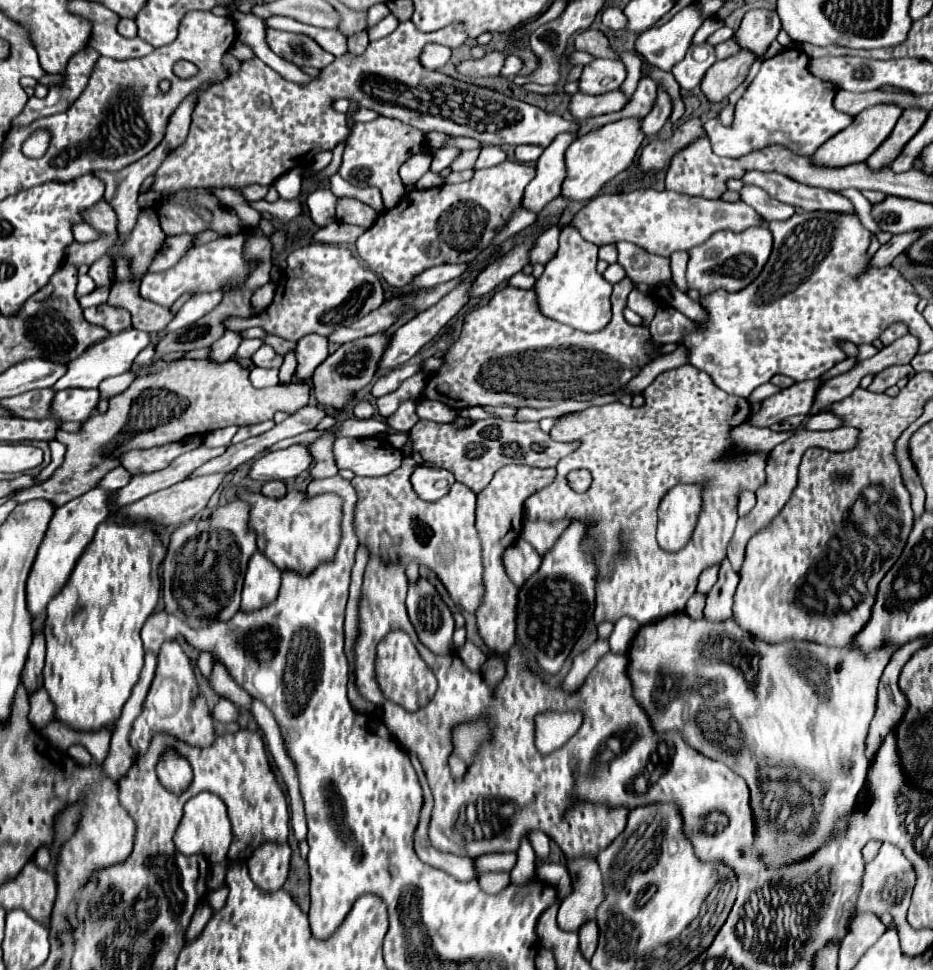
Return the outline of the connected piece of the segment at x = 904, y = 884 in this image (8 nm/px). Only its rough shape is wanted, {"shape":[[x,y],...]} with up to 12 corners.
{"shape":[[883,843],[865,867],[859,913],[909,907],[915,869],[897,845]]}

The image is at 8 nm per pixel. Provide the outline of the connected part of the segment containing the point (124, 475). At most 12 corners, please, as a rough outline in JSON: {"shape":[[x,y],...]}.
{"shape":[[117,467],[105,475],[99,487],[107,491],[125,487],[131,473]]}

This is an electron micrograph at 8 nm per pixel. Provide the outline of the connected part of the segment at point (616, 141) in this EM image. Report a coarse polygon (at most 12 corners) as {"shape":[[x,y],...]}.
{"shape":[[641,117],[585,135],[565,153],[563,195],[587,201],[633,165]]}

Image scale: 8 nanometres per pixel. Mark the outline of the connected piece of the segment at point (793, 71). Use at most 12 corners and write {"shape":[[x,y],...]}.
{"shape":[[787,49],[735,105],[707,119],[716,155],[771,143],[813,155],[853,117],[835,85]]}

